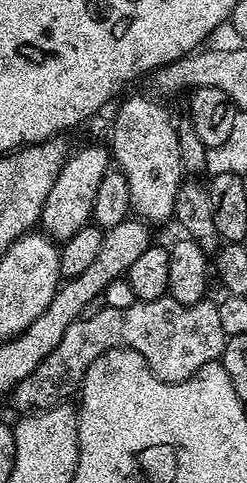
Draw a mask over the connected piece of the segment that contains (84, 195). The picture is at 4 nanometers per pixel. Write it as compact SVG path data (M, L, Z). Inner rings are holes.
M106 146L83 147L80 151L72 150L63 163L53 189L49 189L49 197L43 206L41 227L52 240L66 241L77 233L77 229L88 226L92 222L93 201L97 201L97 189L106 177L113 163L113 155Z

